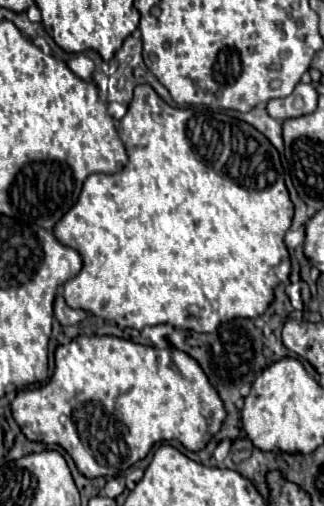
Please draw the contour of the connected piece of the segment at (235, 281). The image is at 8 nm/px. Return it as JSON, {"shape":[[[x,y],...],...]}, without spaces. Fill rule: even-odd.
{"shape":[[[149,84],[135,86],[135,96],[129,104],[125,118],[119,122],[119,134],[127,148],[129,162],[123,172],[113,176],[107,174],[91,174],[83,188],[77,204],[65,212],[65,216],[53,228],[55,238],[75,248],[83,258],[81,272],[63,284],[63,298],[67,306],[81,308],[93,316],[103,320],[113,320],[119,328],[135,328],[143,330],[145,326],[155,324],[171,324],[175,328],[187,328],[195,332],[213,332],[221,322],[229,322],[233,318],[257,318],[261,316],[267,306],[273,302],[273,290],[277,284],[284,283],[292,272],[289,252],[283,244],[283,236],[291,226],[293,220],[293,204],[289,200],[285,182],[283,182],[283,168],[277,150],[257,132],[253,126],[245,124],[243,120],[231,118],[223,110],[213,112],[209,108],[173,108],[165,104],[157,92]]]}

